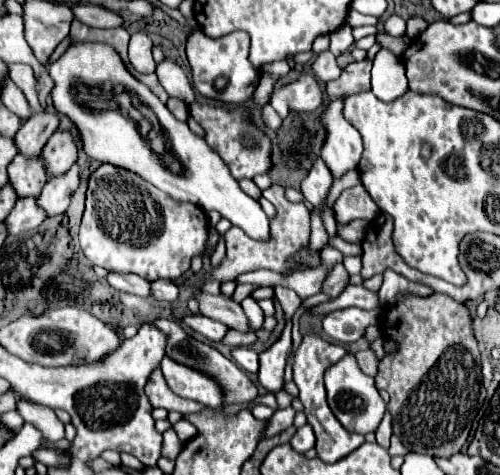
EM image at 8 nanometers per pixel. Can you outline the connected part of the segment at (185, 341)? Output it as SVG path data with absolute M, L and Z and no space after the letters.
M155 320L155 326L169 336L169 342L167 342L167 356L169 356L169 358L173 358L173 360L177 360L179 364L185 364L185 366L189 366L189 368L201 370L201 372L213 376L215 380L219 380L219 384L221 384L223 390L225 390L225 404L229 404L229 402L249 402L249 400L253 400L253 398L257 396L257 386L247 378L247 374L245 374L235 362L231 362L229 358L225 358L225 356L223 356L219 350L215 350L213 346L203 344L203 342L191 338L191 336L181 328L179 322L175 322L175 320Z

